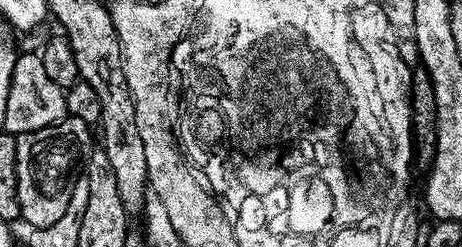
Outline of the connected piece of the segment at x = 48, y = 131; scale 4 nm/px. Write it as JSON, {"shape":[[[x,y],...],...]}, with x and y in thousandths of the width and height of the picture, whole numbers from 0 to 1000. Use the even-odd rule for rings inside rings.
{"shape":[[[145,470],[126,506],[35,555],[35,704],[43,879],[69,927],[108,919],[143,870],[162,737],[184,680],[190,623],[203,599],[195,506],[177,482]],[[173,700],[173,704],[171,704]],[[156,717],[156,721],[154,721]]]}

